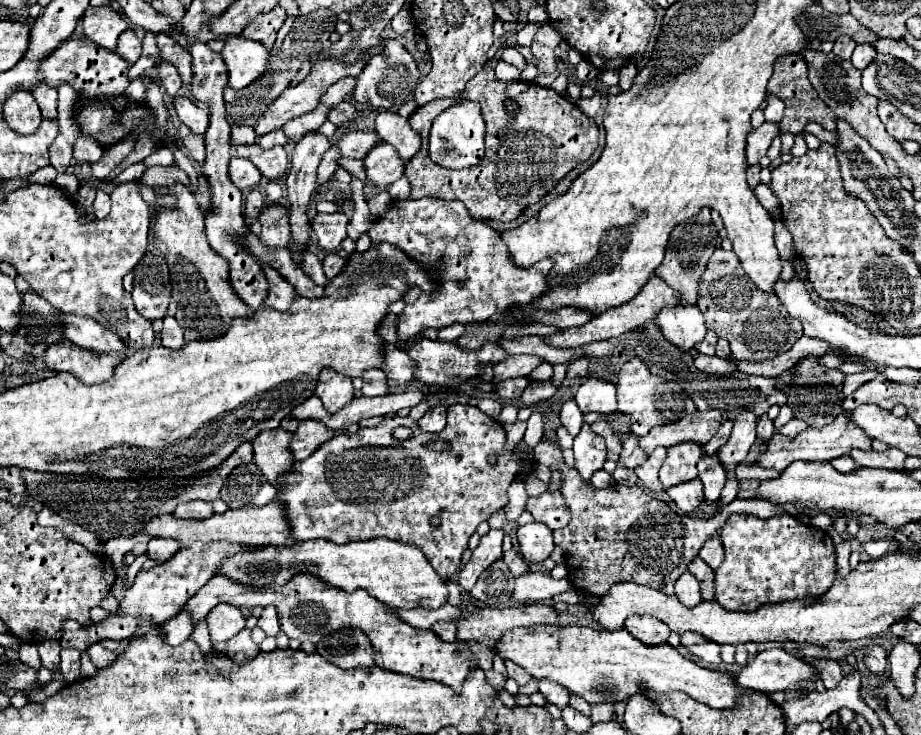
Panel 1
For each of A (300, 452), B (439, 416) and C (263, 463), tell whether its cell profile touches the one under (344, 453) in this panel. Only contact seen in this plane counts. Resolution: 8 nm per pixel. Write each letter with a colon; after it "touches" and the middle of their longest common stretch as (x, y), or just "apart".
A: touches (319, 446)
B: touches (442, 429)
C: touches (283, 472)

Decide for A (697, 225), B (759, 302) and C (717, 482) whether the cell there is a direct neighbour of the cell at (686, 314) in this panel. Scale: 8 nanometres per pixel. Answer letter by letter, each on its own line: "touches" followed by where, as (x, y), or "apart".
A: touches (687, 305)
B: touches (703, 316)
C: apart

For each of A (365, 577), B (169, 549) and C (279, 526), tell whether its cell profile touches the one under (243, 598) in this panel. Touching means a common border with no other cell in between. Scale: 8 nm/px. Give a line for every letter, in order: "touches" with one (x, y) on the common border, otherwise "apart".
A: touches (312, 576)
B: apart
C: apart

